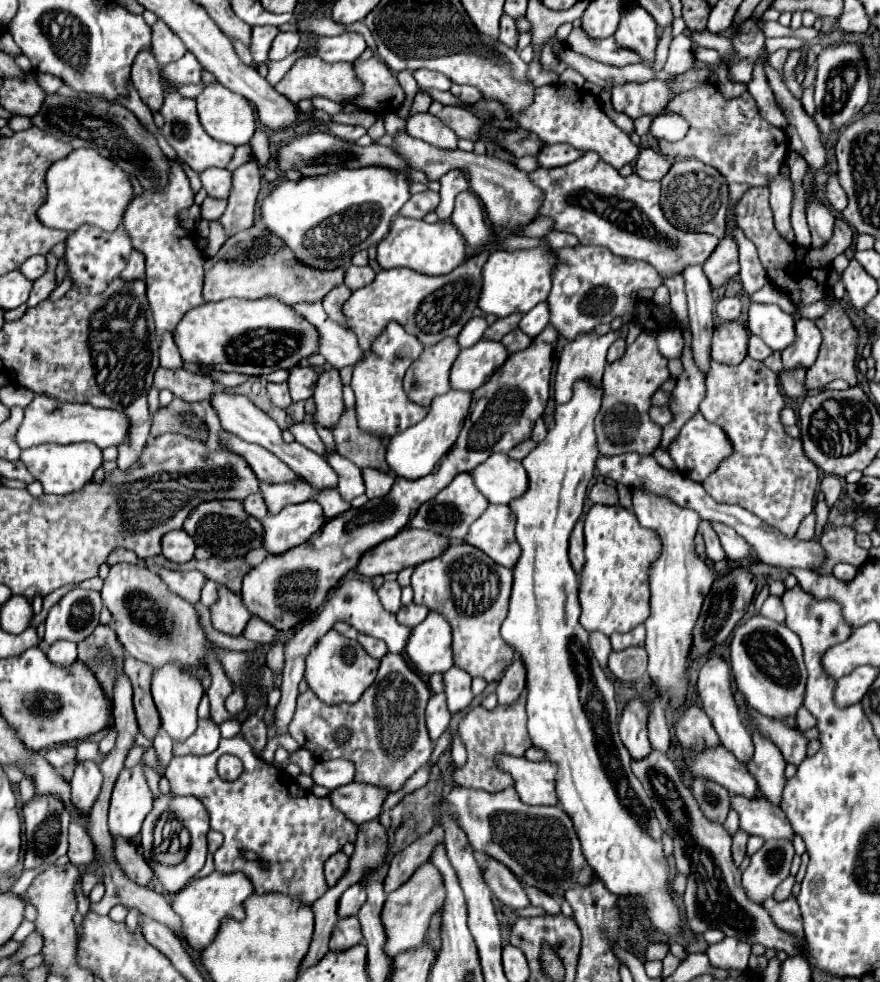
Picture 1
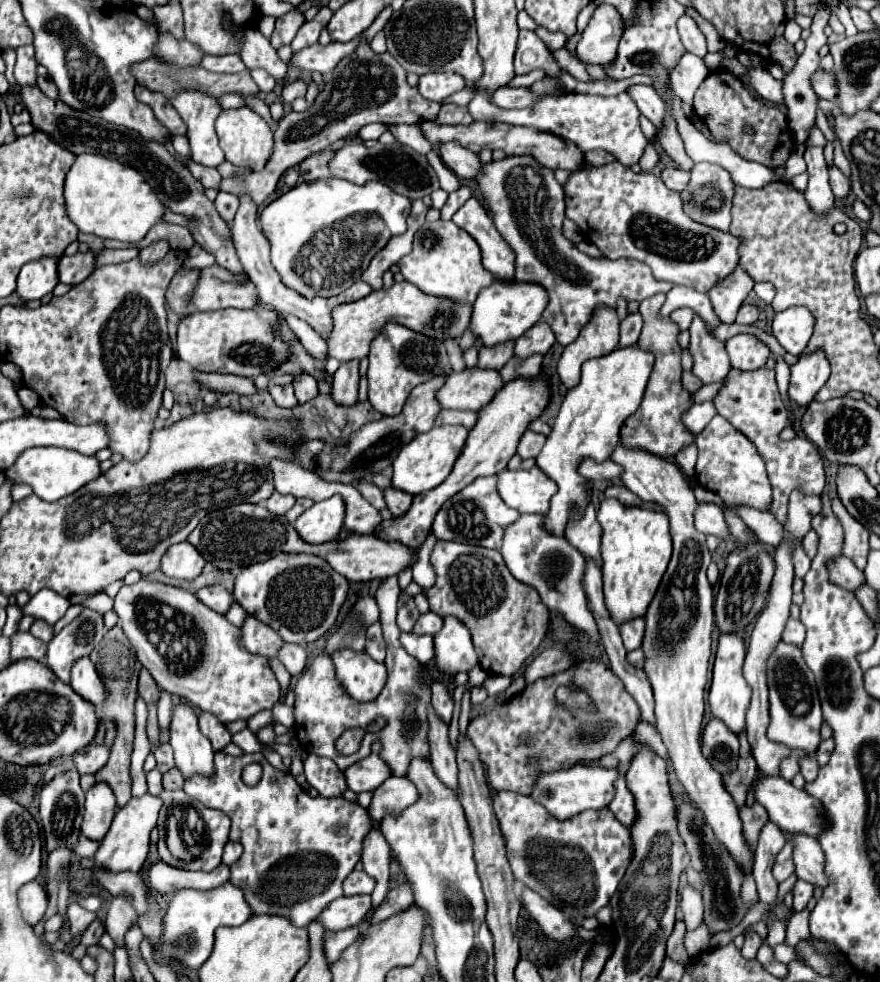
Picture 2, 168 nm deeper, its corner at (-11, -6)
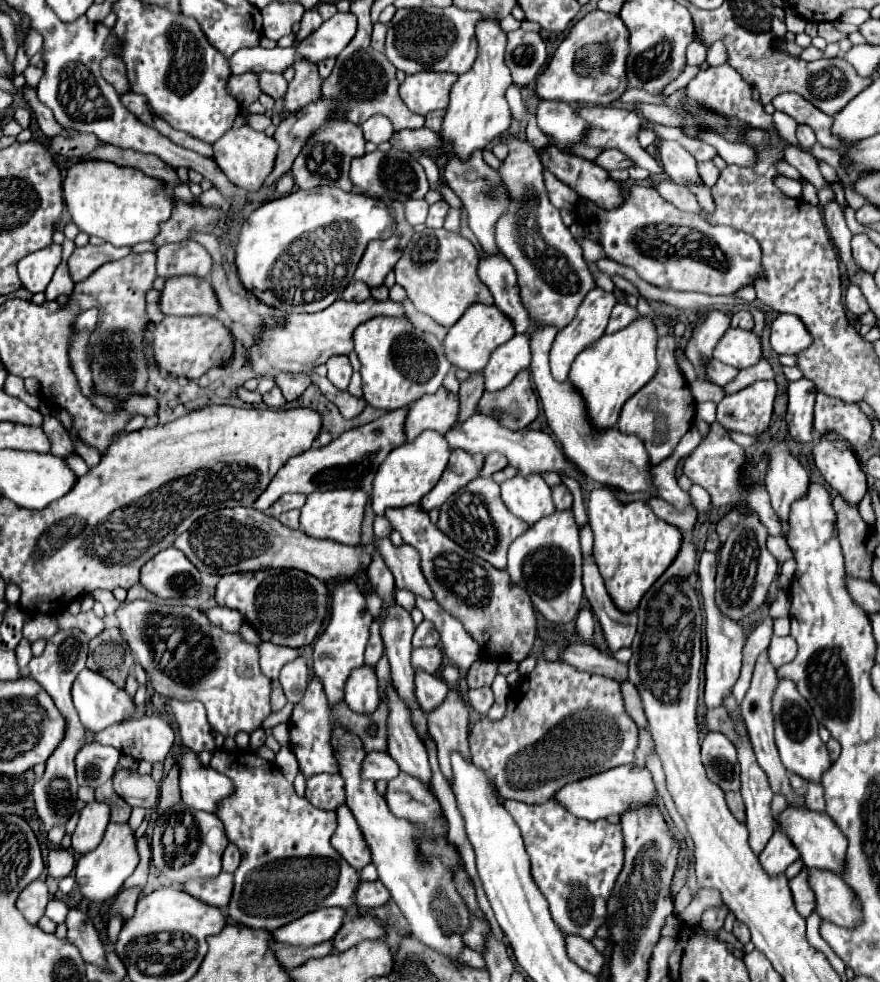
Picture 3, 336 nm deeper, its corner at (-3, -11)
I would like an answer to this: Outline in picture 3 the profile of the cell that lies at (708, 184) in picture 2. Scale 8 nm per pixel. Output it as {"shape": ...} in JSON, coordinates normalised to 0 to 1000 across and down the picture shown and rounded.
{"shape":[[[801,164],[801,166],[794,166],[794,178],[799,182],[801,188],[810,188],[815,182],[817,182],[817,172],[813,170],[810,164]]]}

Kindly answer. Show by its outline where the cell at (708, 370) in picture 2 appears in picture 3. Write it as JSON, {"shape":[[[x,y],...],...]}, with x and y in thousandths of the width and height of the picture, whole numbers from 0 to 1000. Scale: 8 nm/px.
{"shape":[[[808,366],[806,370],[803,370],[803,374],[801,374],[801,380],[803,380],[803,384],[810,388],[810,390],[815,390],[815,392],[826,392],[828,388],[833,388],[835,384],[838,384],[838,380],[840,380],[840,376],[838,374],[831,374],[831,372],[824,372],[824,370],[819,370],[819,368],[815,368],[815,366]]]}

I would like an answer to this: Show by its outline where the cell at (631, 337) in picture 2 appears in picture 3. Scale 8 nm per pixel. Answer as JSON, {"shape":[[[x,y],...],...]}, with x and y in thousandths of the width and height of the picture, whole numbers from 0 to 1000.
{"shape":[[[701,309],[694,317],[694,323],[692,323],[692,331],[688,335],[688,339],[699,339],[708,333],[713,333],[713,329],[717,329],[722,323],[724,323],[724,315],[713,311],[713,309]]]}

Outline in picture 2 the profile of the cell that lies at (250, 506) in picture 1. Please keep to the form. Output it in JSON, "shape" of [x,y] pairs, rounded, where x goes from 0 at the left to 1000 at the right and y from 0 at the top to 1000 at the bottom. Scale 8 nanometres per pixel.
{"shape":[[[310,501],[306,509],[301,509],[301,517],[303,517],[308,523],[315,523],[315,525],[324,523],[333,513],[335,513],[335,507],[322,505],[322,503],[315,503],[315,501]]]}

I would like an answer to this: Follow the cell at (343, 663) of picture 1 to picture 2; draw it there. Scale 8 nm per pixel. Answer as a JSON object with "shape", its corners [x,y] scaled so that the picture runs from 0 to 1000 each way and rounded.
{"shape":[[[383,662],[378,664],[376,672],[388,701],[408,715],[424,713],[438,699],[440,692],[438,676],[426,674],[415,664]]]}

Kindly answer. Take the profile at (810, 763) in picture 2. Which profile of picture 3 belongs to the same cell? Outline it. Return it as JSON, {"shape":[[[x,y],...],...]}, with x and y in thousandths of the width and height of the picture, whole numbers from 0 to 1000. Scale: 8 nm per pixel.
{"shape":[[[919,797],[917,799],[917,822],[922,822],[922,826],[928,828],[938,828],[938,814],[935,814],[935,801],[931,797]]]}

